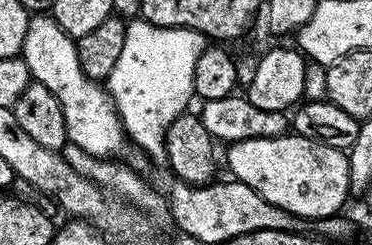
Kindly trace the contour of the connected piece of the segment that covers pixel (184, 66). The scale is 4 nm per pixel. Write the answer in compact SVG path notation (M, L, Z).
M135 18L127 25L127 33L125 34L125 46L121 50L121 58L117 58L117 66L113 66L113 70L107 75L105 87L111 93L111 100L115 103L115 109L119 112L119 117L123 123L124 130L127 131L127 139L137 148L142 148L147 153L148 157L159 158L166 157L167 147L163 144L165 142L165 134L167 127L173 122L173 118L177 118L188 107L187 104L193 100L195 96L195 87L193 86L193 66L197 66L197 58L203 52L205 47L205 37L202 32L195 32L192 28L162 28L156 24L150 24L148 20L142 18Z

